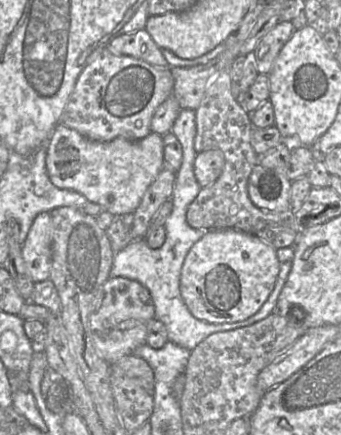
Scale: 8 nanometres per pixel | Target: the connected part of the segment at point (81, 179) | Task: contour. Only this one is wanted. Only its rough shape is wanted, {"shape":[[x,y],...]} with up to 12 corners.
{"shape":[[60,122],[47,174],[119,217],[165,167],[163,136],[93,141]]}

